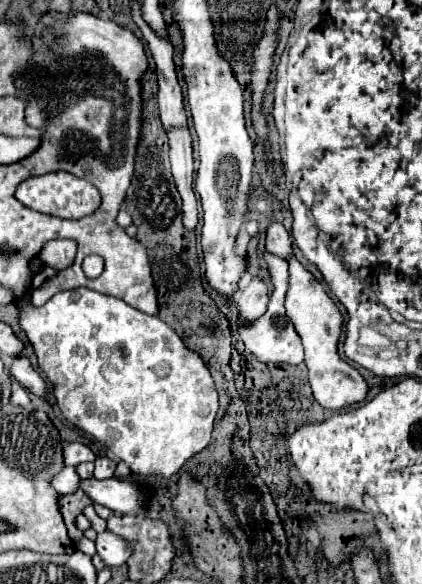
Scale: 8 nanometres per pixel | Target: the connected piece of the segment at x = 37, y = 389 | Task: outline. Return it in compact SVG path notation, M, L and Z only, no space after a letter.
M16 356L12 360L12 364L8 366L8 372L10 372L10 376L14 380L18 380L24 388L28 388L32 394L36 394L40 398L50 392L48 382L32 368L32 364L30 364L30 360L26 356Z

